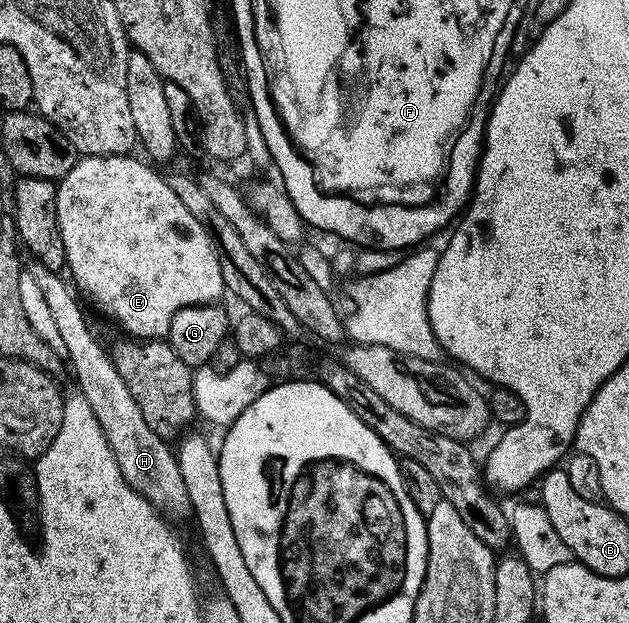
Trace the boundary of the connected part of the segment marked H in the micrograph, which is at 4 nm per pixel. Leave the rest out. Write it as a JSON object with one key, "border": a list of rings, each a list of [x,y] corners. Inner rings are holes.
{"border":[[[33,262],[31,266],[30,273],[34,281],[38,281],[38,289],[42,289],[58,334],[62,336],[63,354],[70,371],[76,374],[79,394],[84,395],[90,409],[94,409],[94,417],[98,417],[98,425],[102,425],[102,433],[106,433],[106,441],[118,461],[118,469],[122,469],[122,477],[165,516],[188,515],[190,506],[186,481],[182,481],[176,452],[165,439],[154,433],[154,429],[150,429],[150,425],[146,425],[142,409],[138,409],[130,389],[126,389],[126,381],[122,381],[122,377],[118,377],[118,369],[114,369],[111,354],[96,340],[96,335],[76,300],[77,292],[69,286],[63,274],[46,269],[37,262]]]}

